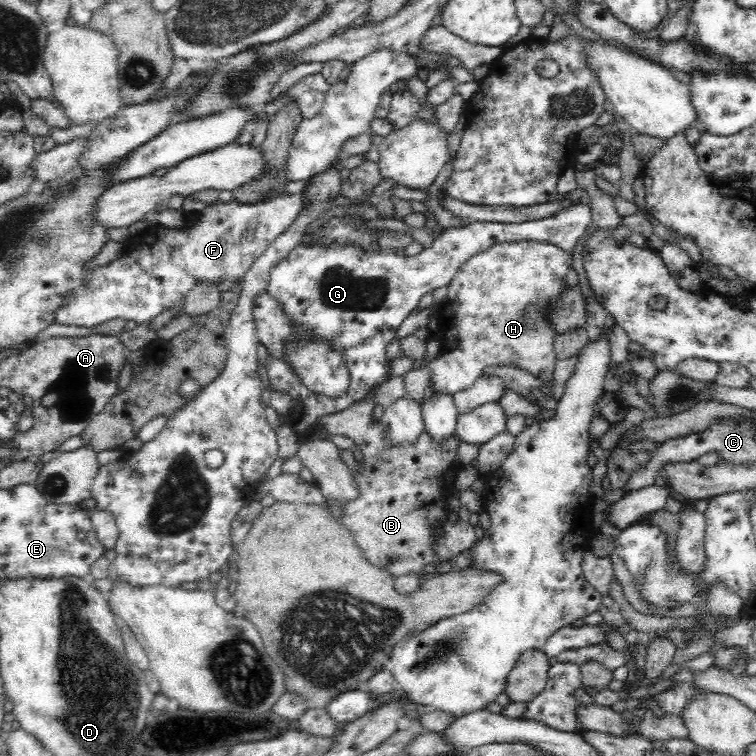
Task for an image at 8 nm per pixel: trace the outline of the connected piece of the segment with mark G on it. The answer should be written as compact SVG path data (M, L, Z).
M584 196L582 201L570 203L551 217L540 220L510 224L469 222L457 228L442 228L430 247L423 247L416 256L407 259L393 252L378 254L353 246L312 248L298 245L270 272L267 293L282 304L282 311L286 311L294 323L306 331L307 336L317 336L341 347L350 370L351 386L346 396L336 399L308 392L282 360L270 359L269 356L266 369L271 389L287 392L294 401L294 407L284 423L305 441L304 427L307 424L317 426L318 418L350 408L366 398L374 386L385 383L390 370L390 362L385 359L385 348L393 340L394 331L414 311L424 294L448 286L460 266L474 254L486 252L496 244L524 240L553 244L564 252L572 253L590 222L592 209Z

